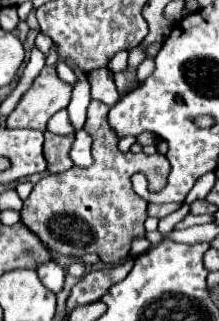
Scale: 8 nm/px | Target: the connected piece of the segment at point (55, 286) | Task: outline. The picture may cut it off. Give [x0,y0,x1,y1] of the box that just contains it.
[36,263,66,293]

